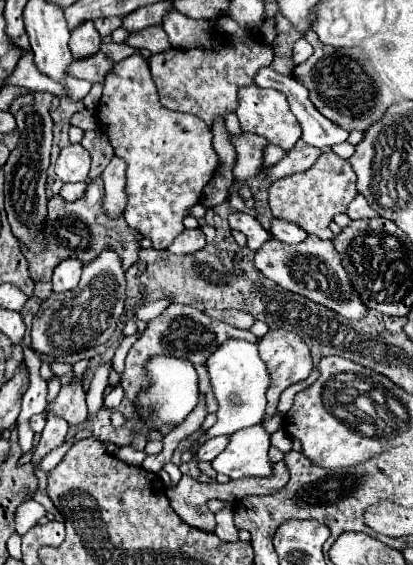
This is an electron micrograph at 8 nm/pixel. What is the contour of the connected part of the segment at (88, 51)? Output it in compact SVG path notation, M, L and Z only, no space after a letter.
M86 22L86 24L78 26L78 30L72 32L70 50L72 50L74 60L94 56L100 50L100 34L94 30L92 22Z

